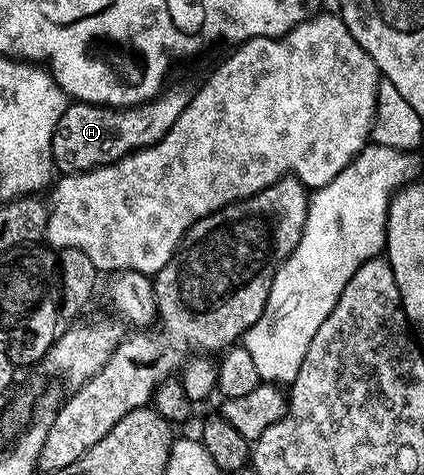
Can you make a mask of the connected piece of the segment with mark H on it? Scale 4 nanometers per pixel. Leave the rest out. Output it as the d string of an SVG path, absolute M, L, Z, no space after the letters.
M170 86L159 96L138 106L95 106L92 102L73 101L66 112L62 112L58 128L54 128L52 161L55 169L61 175L85 174L87 170L114 164L135 150L158 144L158 140L174 128L178 116L182 116L182 112L192 103L191 89Z

